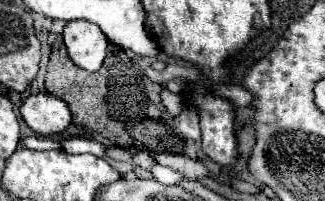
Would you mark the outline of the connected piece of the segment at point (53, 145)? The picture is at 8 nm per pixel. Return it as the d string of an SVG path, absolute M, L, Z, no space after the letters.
M29 136L29 138L21 138L23 146L29 150L59 150L61 144L57 140L51 138L41 138L41 136Z

